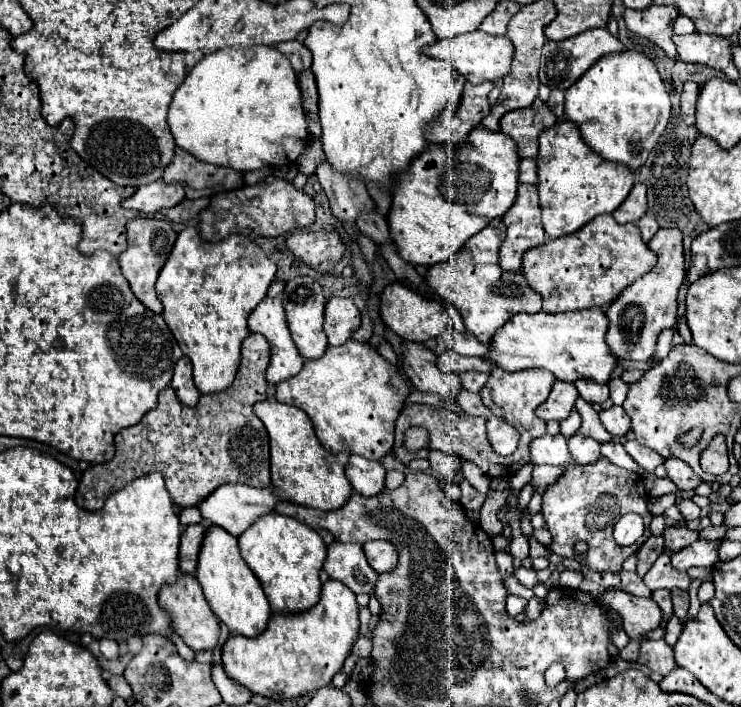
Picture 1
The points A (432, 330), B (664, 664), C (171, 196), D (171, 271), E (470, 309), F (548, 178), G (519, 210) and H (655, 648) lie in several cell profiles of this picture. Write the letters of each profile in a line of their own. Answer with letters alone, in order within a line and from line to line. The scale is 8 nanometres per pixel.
A
B H
C
D
E
F
G

